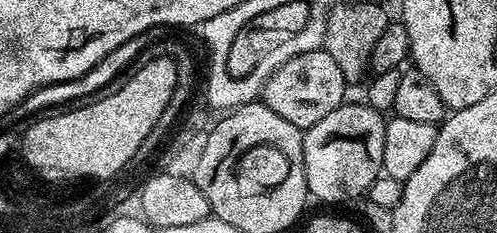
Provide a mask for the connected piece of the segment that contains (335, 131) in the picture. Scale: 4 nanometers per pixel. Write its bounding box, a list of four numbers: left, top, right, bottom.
[302,102,386,204]

